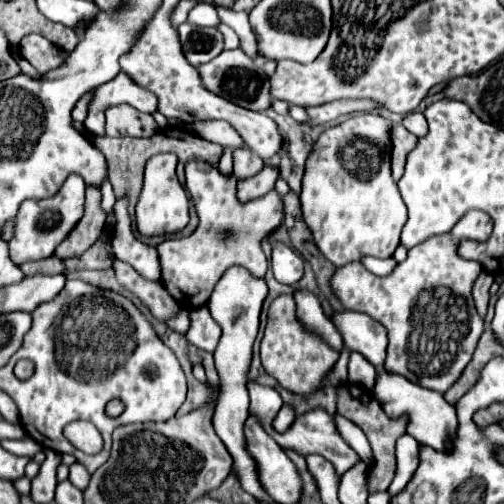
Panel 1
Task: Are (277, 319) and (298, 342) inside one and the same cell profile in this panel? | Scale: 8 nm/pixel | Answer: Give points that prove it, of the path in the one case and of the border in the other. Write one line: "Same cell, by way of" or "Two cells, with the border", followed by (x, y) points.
Same cell, by way of (298, 338)

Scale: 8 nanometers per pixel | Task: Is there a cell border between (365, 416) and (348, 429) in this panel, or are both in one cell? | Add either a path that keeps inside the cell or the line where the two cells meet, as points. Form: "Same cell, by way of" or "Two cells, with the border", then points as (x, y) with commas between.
Two cells, with the border (338, 414), (358, 425), (358, 428), (361, 428), (367, 434), (374, 455), (374, 463), (369, 466)

